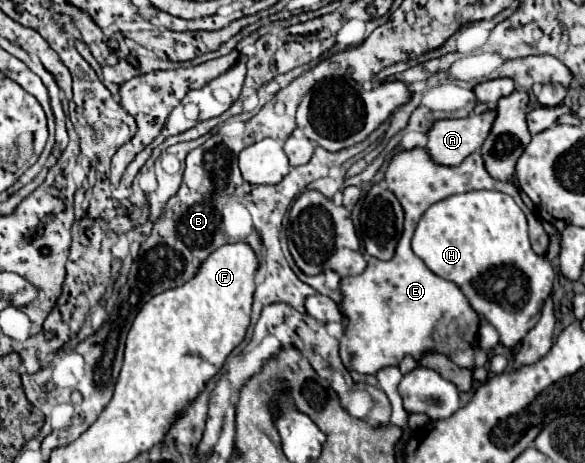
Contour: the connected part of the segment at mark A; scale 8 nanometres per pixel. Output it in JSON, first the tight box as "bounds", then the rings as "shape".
{"bounds":[426,109,496,165],"shape":[[[488,109],[482,115],[468,115],[464,119],[440,119],[428,131],[426,149],[440,165],[460,165],[470,153],[484,145],[494,121],[496,109]]]}

